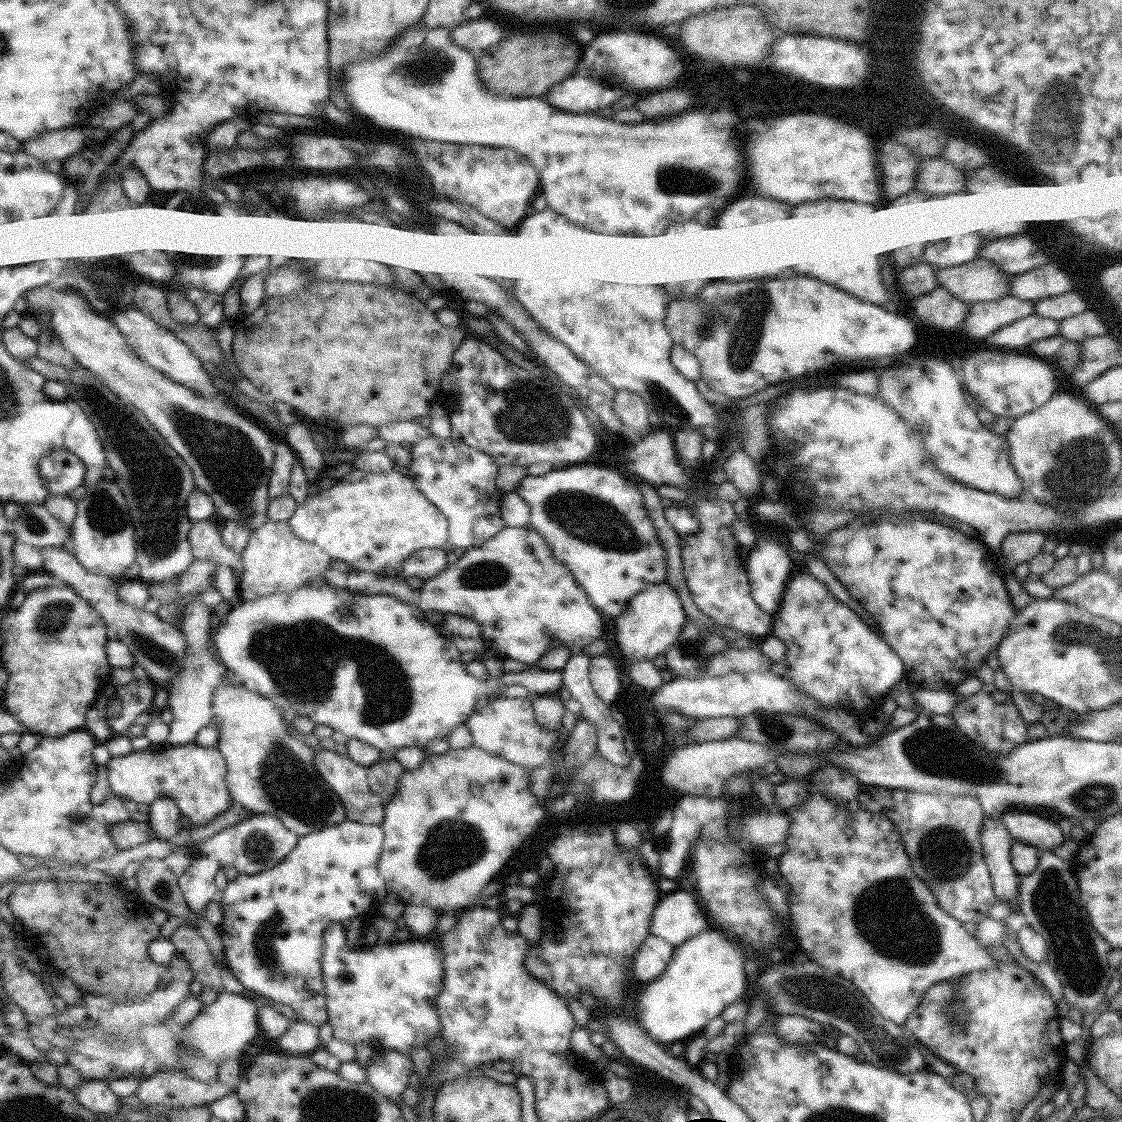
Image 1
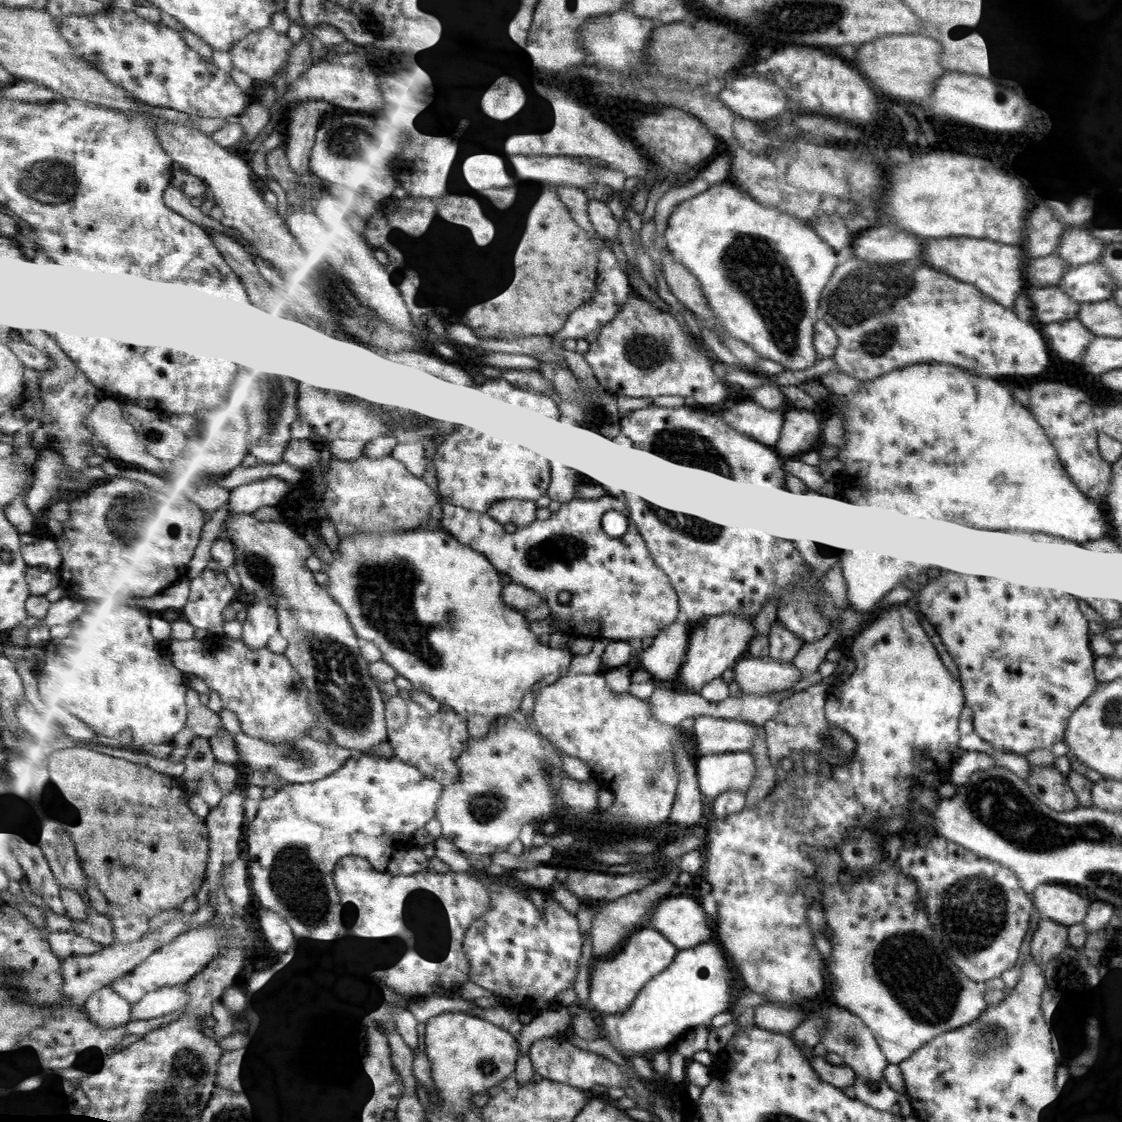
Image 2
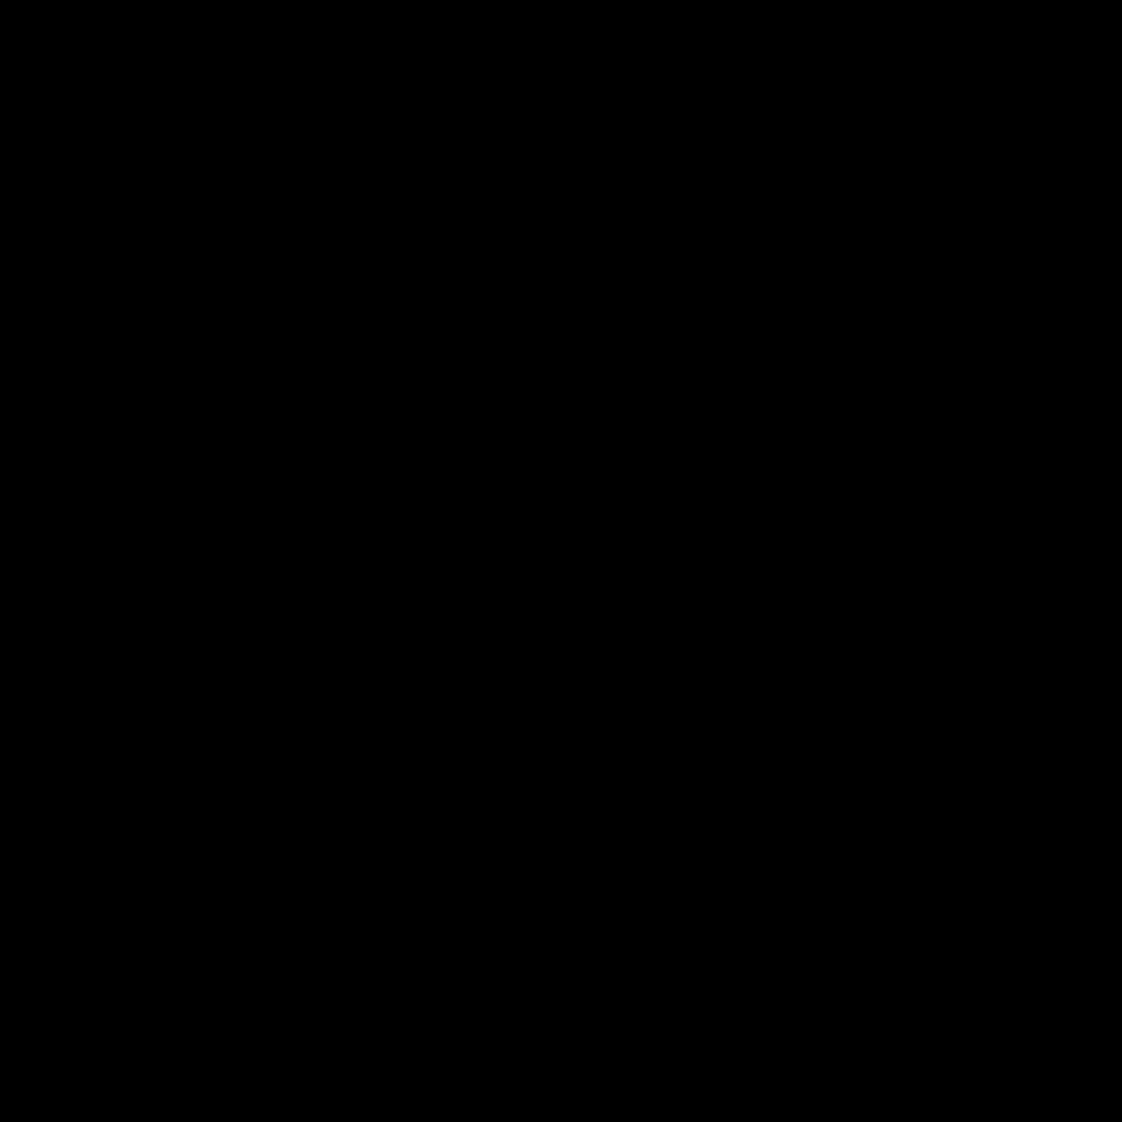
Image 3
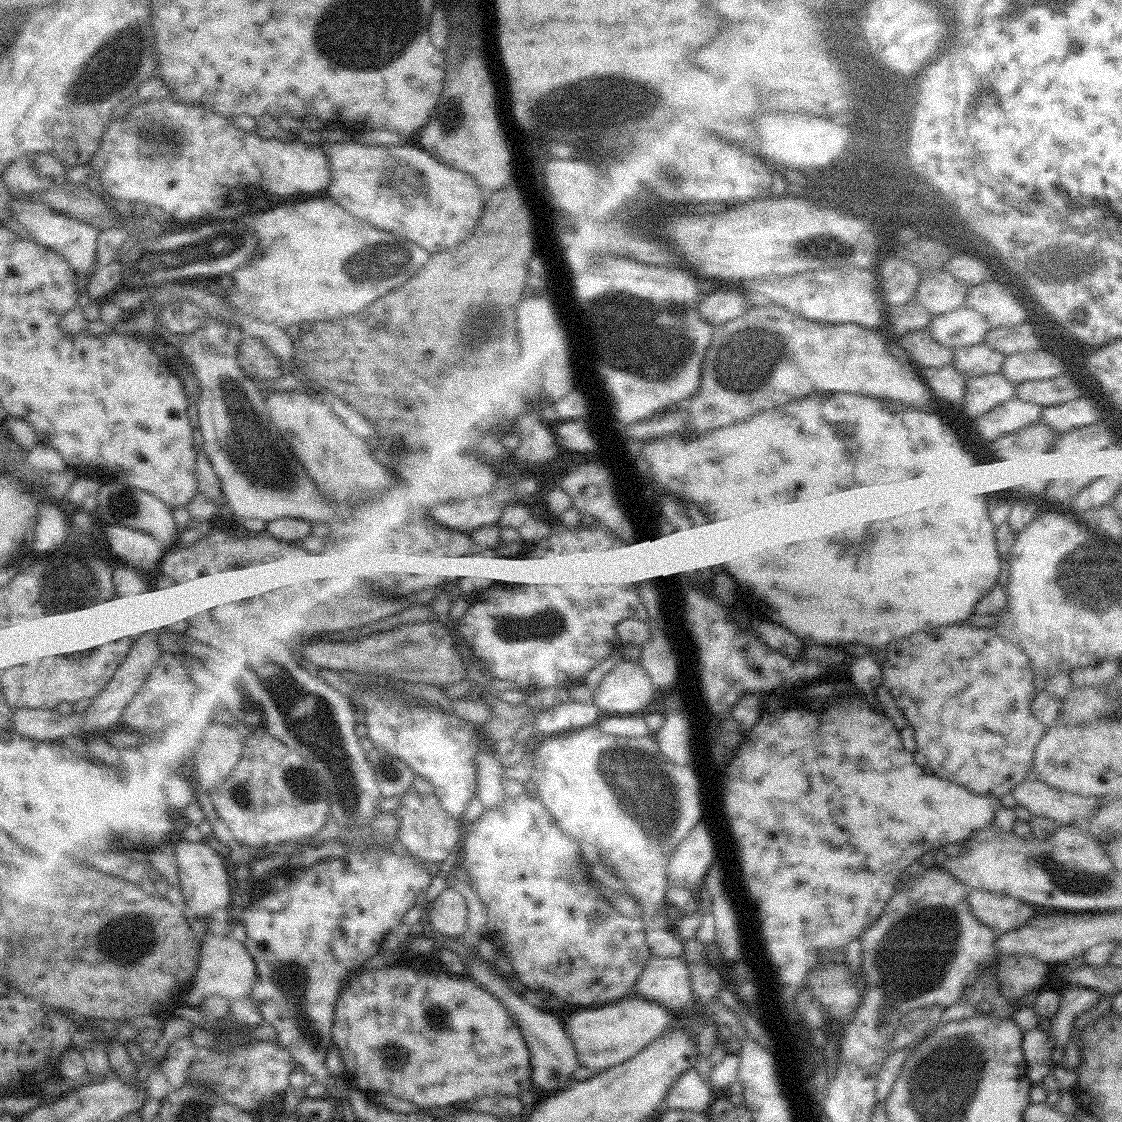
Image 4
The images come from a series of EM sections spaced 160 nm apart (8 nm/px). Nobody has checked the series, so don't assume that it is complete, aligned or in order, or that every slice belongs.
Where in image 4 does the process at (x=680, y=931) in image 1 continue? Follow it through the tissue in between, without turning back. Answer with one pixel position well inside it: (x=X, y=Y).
(x=667, y=980)

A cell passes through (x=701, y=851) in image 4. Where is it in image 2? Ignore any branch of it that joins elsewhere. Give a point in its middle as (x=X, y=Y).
(x=717, y=774)

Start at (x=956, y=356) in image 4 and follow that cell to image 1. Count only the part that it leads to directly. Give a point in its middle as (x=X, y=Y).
(x=978, y=282)

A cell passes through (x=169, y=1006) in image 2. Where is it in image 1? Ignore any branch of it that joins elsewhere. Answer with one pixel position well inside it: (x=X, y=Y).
(x=175, y=1089)

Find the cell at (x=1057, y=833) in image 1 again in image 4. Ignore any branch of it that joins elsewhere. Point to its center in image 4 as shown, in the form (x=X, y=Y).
(x=1004, y=914)

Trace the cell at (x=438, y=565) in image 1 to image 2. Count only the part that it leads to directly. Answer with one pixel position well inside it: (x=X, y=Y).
(x=522, y=514)

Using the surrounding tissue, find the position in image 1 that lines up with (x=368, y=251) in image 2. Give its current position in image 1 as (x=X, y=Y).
(x=218, y=377)

